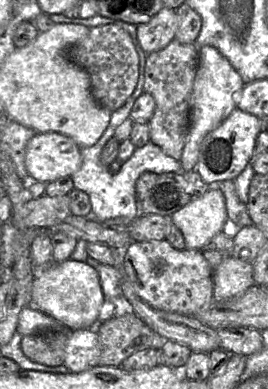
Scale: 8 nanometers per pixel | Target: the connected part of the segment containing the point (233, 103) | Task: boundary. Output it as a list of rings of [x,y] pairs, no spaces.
[[[206,45],[199,49],[198,54],[199,66],[192,89],[190,126],[179,160],[183,171],[196,169],[202,141],[237,108],[237,97],[245,85],[242,77],[229,60],[216,48]]]

